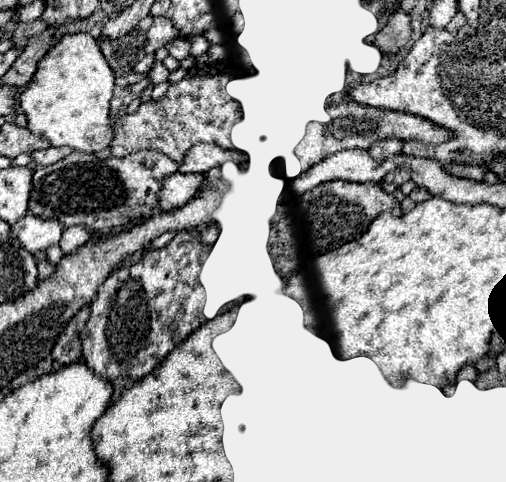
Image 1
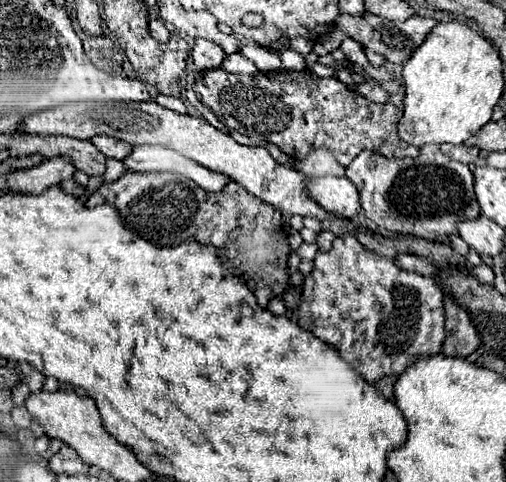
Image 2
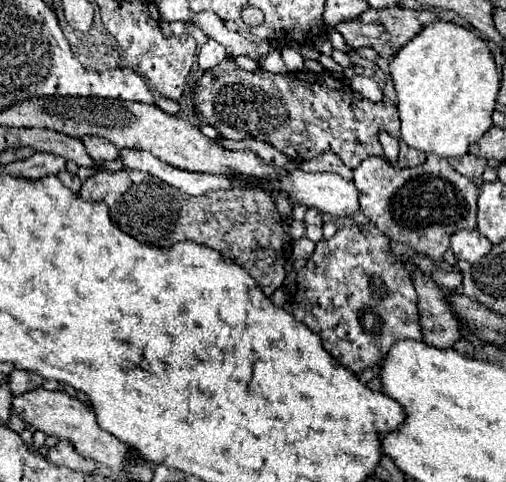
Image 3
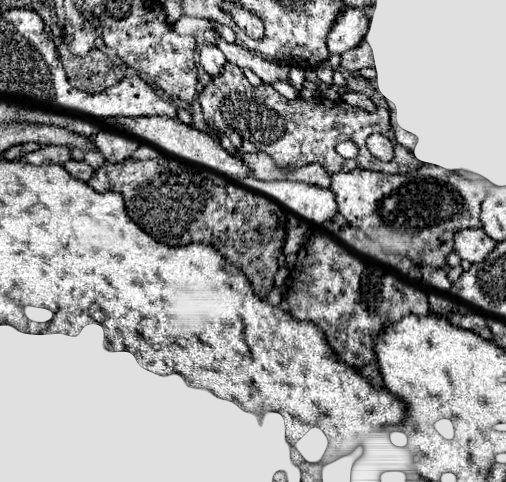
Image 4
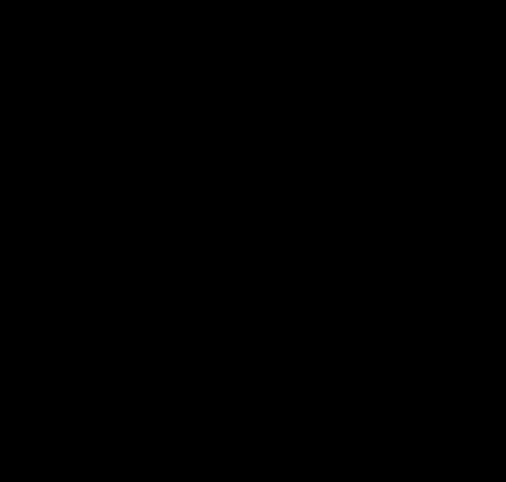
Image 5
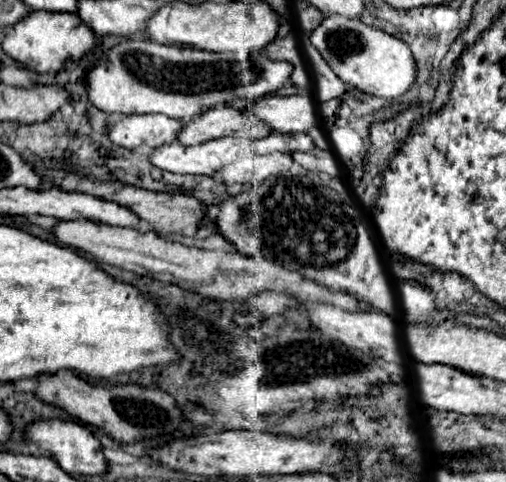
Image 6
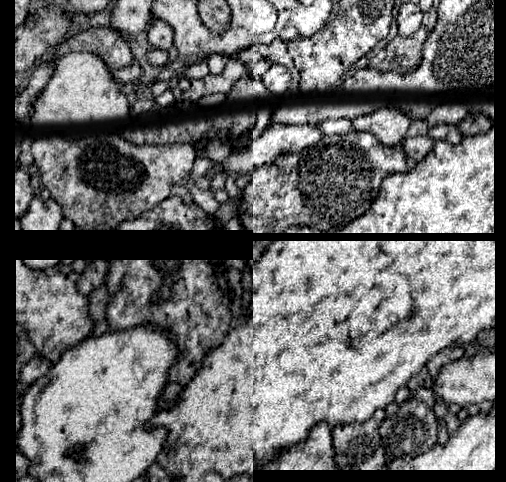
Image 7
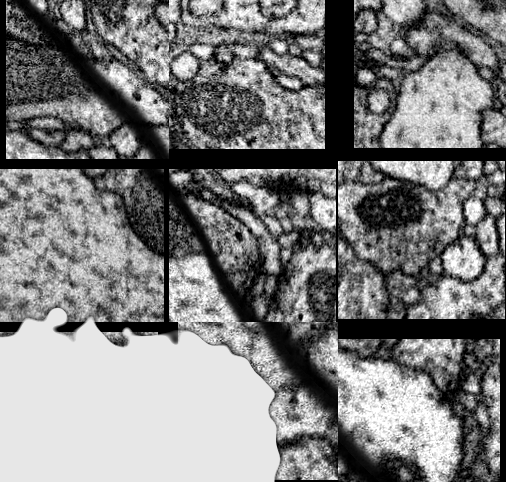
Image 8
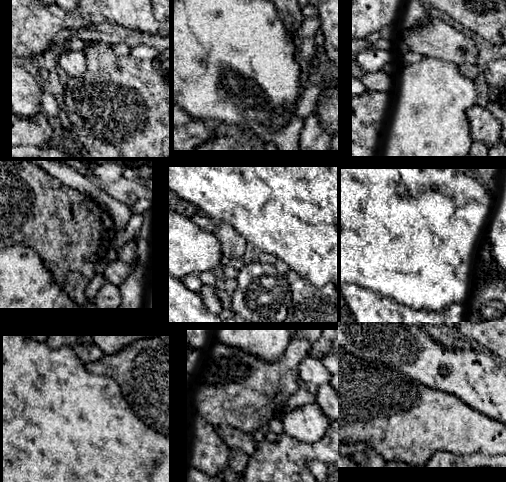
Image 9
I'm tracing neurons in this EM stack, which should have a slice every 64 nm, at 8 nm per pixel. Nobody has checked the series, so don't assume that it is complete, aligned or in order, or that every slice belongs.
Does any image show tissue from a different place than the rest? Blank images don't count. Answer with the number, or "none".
6

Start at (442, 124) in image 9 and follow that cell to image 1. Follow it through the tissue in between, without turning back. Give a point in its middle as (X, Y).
(68, 96)

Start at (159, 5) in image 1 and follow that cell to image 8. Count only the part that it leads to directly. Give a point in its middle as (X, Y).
(367, 21)

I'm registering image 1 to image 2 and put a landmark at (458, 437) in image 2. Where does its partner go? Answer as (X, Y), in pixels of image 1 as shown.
(41, 450)

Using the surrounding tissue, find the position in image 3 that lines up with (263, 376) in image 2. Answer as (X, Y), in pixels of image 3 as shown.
(261, 362)

